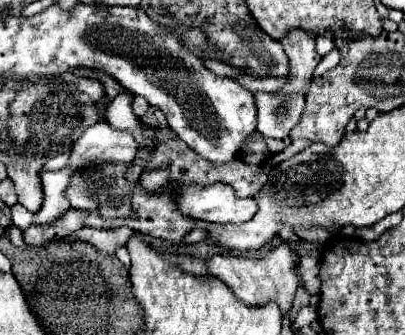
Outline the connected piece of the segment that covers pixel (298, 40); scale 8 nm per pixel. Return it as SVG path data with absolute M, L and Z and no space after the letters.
M289 29L279 41L289 57L289 75L291 75L291 83L281 87L279 93L281 95L291 95L299 91L307 93L313 71L321 61L321 57L315 53L313 33L305 33L305 29Z

